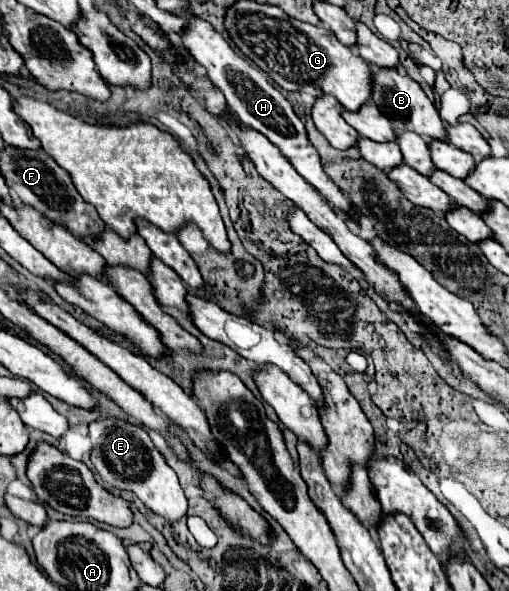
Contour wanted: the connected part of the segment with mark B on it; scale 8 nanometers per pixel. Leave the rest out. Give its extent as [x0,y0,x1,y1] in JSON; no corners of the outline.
[371,68,447,140]

